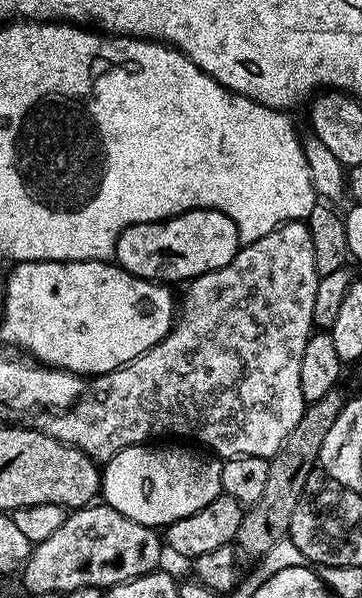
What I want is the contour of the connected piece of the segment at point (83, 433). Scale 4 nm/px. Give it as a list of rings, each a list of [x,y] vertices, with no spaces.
[[[297,221],[295,223],[283,223],[281,227],[276,227],[274,233],[266,233],[266,237],[262,237],[258,241],[253,243],[246,243],[241,246],[240,250],[236,252],[236,255],[230,261],[230,265],[222,265],[222,269],[214,269],[210,273],[205,275],[200,275],[198,278],[191,280],[183,288],[184,291],[184,300],[179,300],[178,310],[174,315],[174,322],[170,333],[162,341],[158,341],[158,345],[154,345],[150,349],[146,349],[146,353],[142,353],[134,361],[130,361],[126,365],[122,365],[118,369],[114,369],[108,375],[101,375],[95,380],[96,383],[92,387],[92,392],[81,394],[80,398],[72,404],[71,407],[67,409],[48,409],[43,413],[37,414],[35,416],[36,423],[34,422],[35,430],[46,433],[50,437],[54,437],[58,441],[63,443],[69,443],[71,447],[77,447],[82,453],[86,453],[94,461],[107,461],[113,459],[118,452],[127,447],[138,447],[144,444],[147,444],[149,441],[160,441],[163,435],[173,435],[176,439],[193,439],[196,443],[201,443],[204,448],[207,449],[213,456],[219,457],[221,460],[225,459],[237,459],[238,457],[262,457],[263,459],[271,459],[272,456],[279,453],[280,448],[283,447],[286,437],[290,437],[290,429],[294,429],[294,425],[298,425],[298,421],[302,417],[302,413],[305,409],[304,398],[302,397],[302,380],[298,378],[298,372],[302,369],[302,352],[306,349],[306,341],[314,333],[314,328],[312,325],[312,318],[314,317],[314,293],[318,293],[318,281],[320,280],[320,275],[316,271],[316,266],[314,265],[314,241],[310,241],[310,229],[308,228],[307,222]]]

